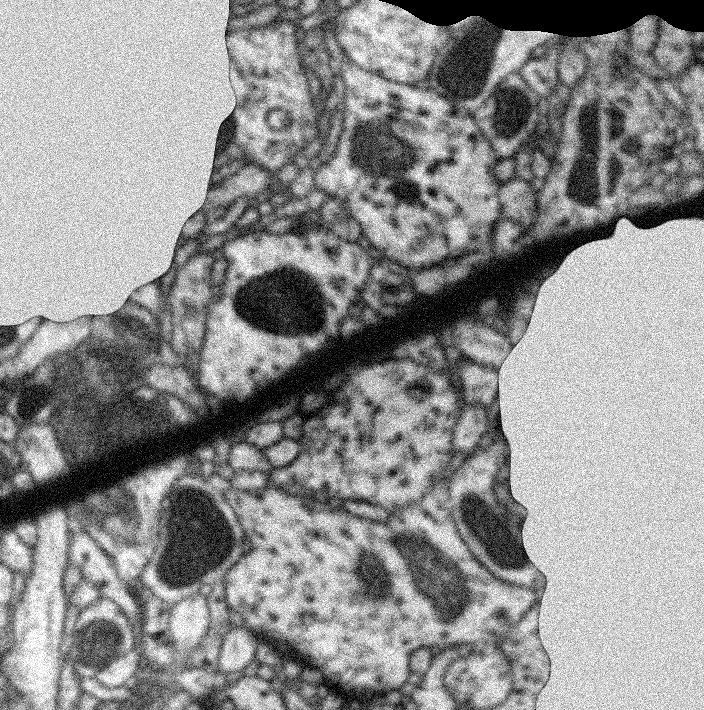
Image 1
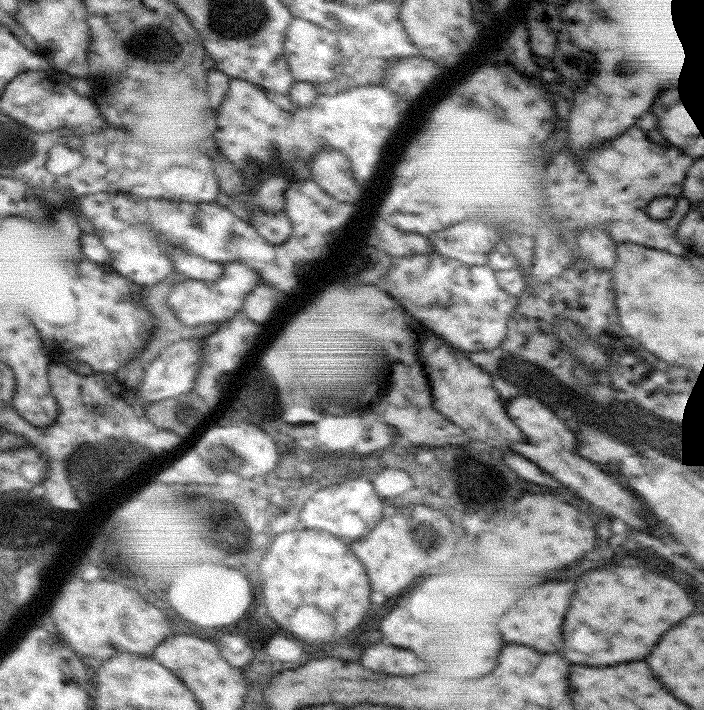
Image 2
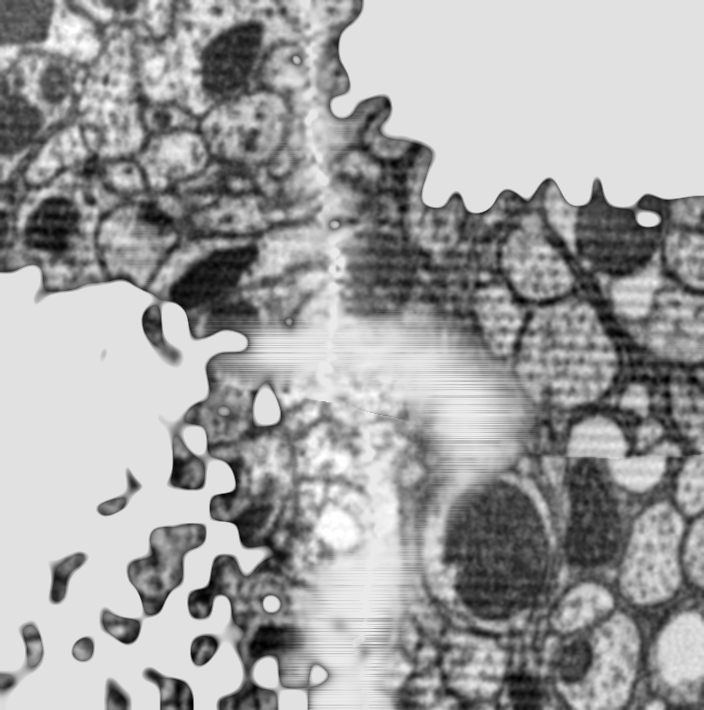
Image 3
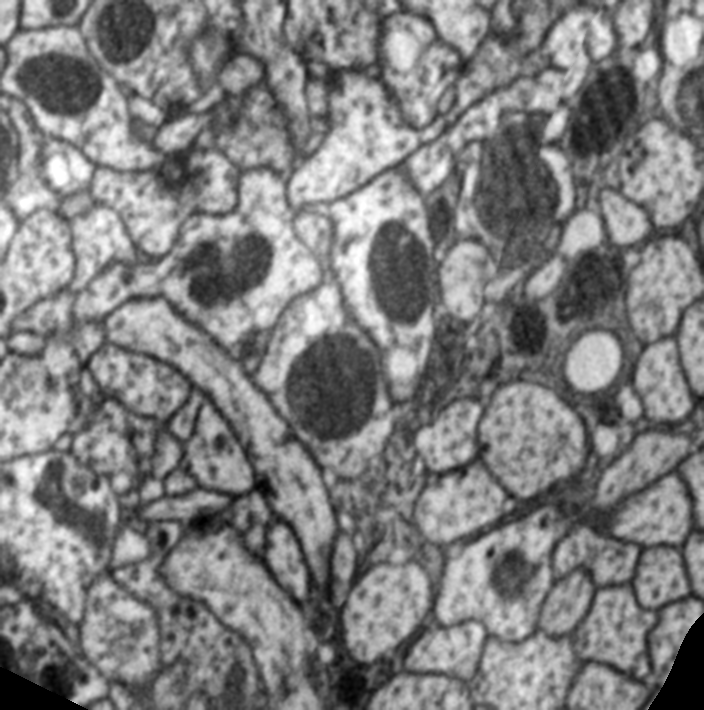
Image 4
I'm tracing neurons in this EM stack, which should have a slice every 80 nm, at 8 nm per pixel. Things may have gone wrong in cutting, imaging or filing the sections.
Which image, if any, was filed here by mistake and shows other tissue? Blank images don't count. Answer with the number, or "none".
1

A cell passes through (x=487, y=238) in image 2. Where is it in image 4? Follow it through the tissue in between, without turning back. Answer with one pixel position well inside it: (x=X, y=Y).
(x=166, y=454)

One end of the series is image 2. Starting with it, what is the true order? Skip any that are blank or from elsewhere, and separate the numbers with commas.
2, 4, 3

